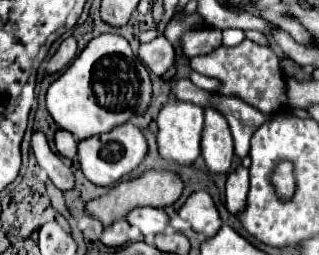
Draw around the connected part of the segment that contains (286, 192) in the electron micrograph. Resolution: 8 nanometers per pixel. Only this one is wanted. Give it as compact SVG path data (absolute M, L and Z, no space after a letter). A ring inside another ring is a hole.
M282 160L274 168L274 172L272 172L272 186L276 188L278 200L290 200L294 196L296 180L294 180L294 172L292 172L292 162L290 160Z

